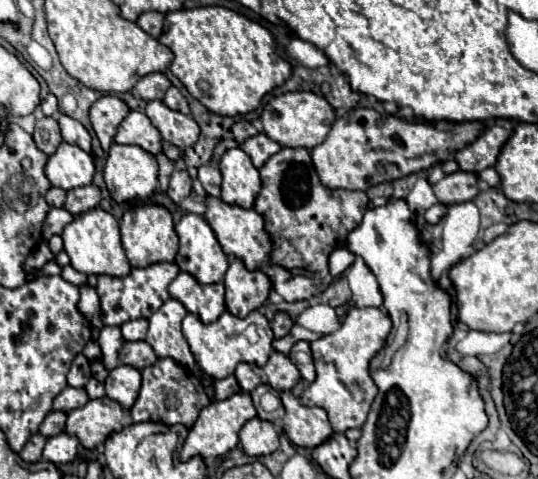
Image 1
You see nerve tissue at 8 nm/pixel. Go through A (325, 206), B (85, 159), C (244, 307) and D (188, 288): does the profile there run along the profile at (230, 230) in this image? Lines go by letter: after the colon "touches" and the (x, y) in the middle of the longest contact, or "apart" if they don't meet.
A: touches (266, 232)
B: apart
C: touches (245, 264)
D: apart

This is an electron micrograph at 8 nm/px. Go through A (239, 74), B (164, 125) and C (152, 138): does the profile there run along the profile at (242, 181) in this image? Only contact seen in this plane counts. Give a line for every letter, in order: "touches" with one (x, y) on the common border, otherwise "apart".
A: apart
B: apart
C: apart

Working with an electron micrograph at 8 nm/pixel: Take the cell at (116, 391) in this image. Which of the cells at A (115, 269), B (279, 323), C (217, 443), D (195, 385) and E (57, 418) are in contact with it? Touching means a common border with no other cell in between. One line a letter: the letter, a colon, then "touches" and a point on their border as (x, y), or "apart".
A: apart
B: apart
C: apart
D: touches (138, 391)
E: apart

